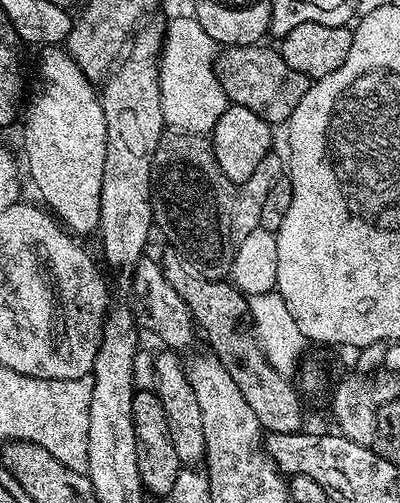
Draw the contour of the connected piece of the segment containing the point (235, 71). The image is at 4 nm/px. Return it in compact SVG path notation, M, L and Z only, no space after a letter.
M260 44L221 47L213 59L212 69L231 103L246 106L246 110L254 110L258 118L279 126L294 114L294 106L302 102L302 94L306 94L310 81L307 76L298 74L298 70L290 70L275 47L264 47Z

